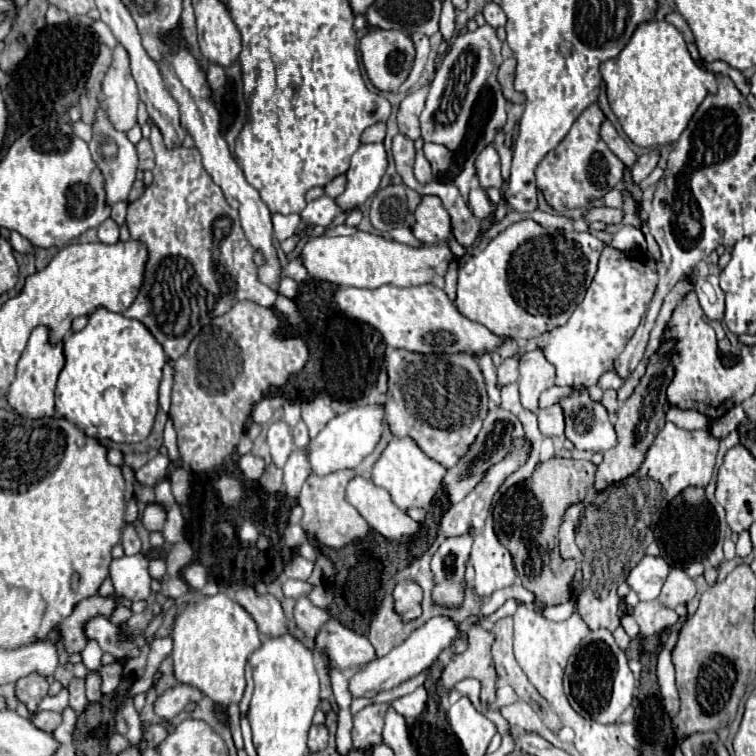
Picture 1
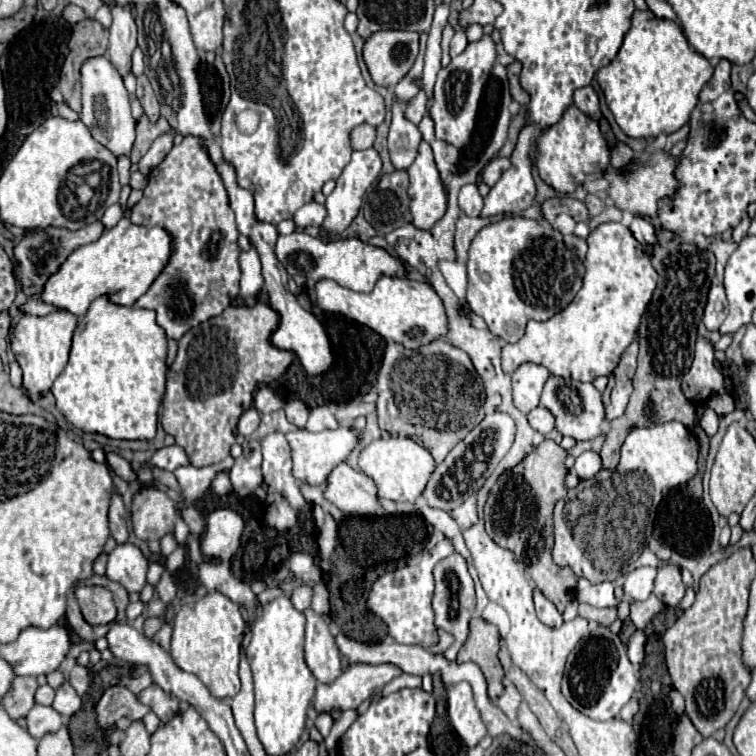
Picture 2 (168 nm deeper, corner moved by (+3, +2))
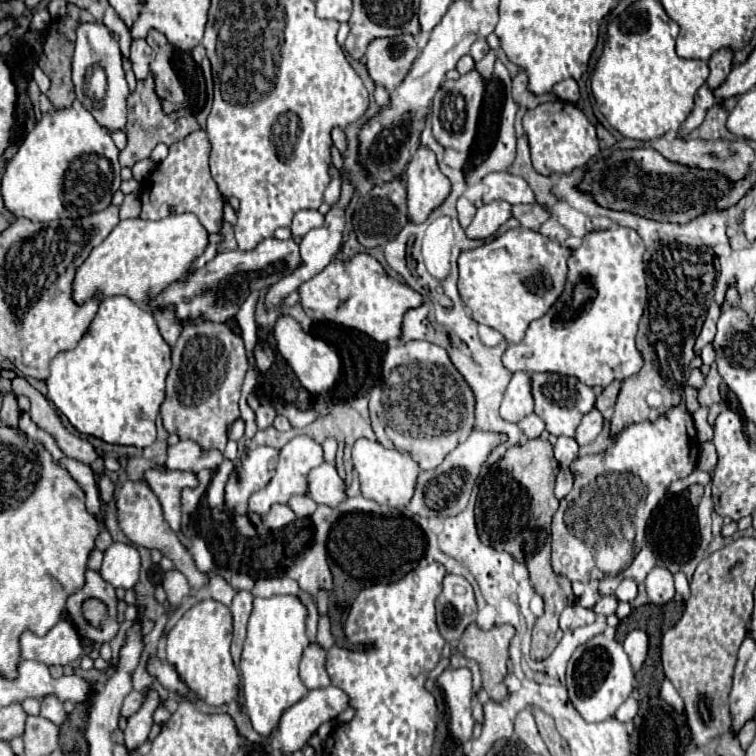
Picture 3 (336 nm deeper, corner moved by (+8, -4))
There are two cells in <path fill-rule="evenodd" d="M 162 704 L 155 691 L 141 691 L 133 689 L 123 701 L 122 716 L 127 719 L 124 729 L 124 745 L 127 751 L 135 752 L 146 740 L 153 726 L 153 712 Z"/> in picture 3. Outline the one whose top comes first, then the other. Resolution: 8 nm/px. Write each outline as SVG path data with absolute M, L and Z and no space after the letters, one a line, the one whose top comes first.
M133 689L128 696L125 697L125 701L123 701L123 707L121 707L122 716L125 716L126 719L136 714L137 711L140 710L143 703L145 703L146 694L144 691L138 692L138 690Z
M144 691L145 703L140 710L127 719L127 728L124 729L124 745L127 751L135 752L146 740L153 726L153 712L162 704L155 691Z

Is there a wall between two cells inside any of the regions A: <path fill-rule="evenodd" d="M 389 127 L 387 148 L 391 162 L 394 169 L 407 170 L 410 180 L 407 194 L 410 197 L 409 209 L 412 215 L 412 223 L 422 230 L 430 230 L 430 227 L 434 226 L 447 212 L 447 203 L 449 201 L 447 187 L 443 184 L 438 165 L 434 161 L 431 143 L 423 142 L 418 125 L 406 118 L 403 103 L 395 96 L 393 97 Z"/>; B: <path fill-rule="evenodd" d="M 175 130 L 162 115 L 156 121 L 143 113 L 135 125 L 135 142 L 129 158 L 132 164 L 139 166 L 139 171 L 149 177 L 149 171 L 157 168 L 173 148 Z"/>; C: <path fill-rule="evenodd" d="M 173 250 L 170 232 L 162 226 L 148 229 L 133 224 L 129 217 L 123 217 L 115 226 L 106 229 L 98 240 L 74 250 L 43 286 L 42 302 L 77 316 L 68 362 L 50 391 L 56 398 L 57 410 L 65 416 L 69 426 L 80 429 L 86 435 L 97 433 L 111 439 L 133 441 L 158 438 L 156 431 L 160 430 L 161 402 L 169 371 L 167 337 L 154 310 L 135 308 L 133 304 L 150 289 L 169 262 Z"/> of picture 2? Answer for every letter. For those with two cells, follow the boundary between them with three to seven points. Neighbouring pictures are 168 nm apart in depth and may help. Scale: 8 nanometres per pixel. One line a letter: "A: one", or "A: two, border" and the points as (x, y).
A: two, border (422, 140), (418, 144), (417, 153), (407, 169)
B: two, border (173, 134), (169, 132), (160, 135), (137, 163)
C: two, border (132, 307), (115, 303), (107, 293), (103, 293), (81, 316), (77, 317)

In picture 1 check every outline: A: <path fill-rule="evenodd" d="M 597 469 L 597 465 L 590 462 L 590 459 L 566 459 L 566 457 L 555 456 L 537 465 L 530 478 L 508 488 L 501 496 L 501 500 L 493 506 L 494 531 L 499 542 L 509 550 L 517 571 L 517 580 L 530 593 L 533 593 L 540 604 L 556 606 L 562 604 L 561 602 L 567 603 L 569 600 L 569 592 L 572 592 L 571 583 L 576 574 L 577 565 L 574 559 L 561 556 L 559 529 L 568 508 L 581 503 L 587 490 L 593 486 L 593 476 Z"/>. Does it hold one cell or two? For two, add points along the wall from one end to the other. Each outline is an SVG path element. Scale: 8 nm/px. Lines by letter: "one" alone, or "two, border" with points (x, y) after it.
A: one

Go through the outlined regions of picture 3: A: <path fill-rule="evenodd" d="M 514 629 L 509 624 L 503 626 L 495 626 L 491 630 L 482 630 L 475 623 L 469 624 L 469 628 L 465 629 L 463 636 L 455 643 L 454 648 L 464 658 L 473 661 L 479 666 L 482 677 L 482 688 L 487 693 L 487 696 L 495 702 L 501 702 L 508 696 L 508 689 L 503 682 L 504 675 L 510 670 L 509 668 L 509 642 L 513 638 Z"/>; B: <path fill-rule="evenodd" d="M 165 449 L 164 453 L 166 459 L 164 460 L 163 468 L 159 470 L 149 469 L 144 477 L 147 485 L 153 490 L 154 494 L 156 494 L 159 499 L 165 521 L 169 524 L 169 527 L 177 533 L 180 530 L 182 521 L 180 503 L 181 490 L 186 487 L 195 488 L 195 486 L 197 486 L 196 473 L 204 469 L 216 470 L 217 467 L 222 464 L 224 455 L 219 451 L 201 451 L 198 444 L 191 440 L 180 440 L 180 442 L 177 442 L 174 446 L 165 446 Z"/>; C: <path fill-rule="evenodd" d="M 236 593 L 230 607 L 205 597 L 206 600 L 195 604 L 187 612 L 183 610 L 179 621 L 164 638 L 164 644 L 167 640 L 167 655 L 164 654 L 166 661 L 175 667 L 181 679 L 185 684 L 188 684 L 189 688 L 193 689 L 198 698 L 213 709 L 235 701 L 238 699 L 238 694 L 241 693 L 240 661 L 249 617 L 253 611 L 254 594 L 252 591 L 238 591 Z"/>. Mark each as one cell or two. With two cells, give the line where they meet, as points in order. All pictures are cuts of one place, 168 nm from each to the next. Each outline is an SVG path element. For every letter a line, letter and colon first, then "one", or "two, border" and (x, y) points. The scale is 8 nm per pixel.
A: one
B: two, border (163, 468), (179, 470), (195, 473)
C: two, border (230, 607), (229, 611), (233, 629), (229, 653), (232, 664), (238, 670)

